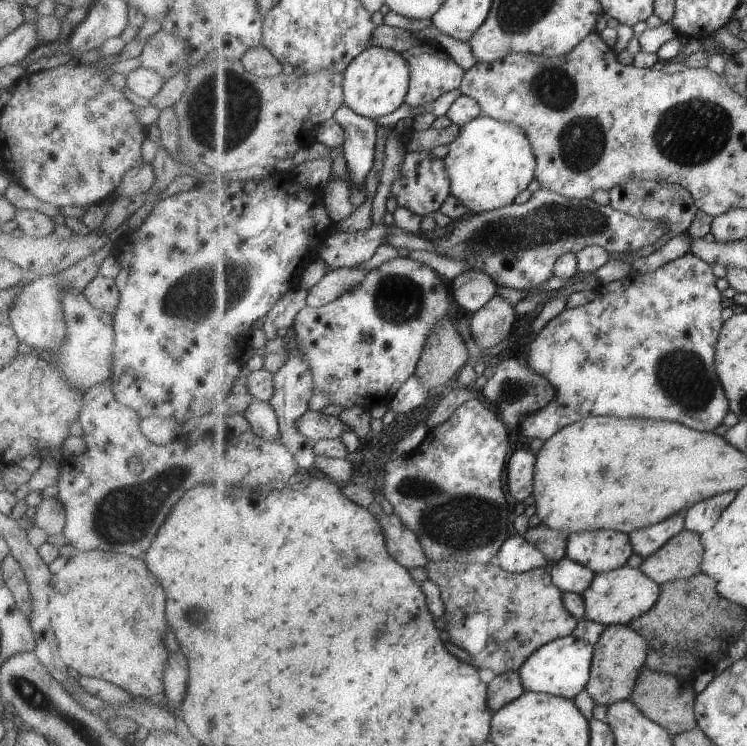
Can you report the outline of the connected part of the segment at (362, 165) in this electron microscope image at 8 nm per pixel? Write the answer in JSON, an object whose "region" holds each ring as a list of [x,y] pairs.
{"region":[[[347,104],[338,110],[336,120],[346,130],[344,159],[351,175],[352,185],[366,185],[368,174],[374,168],[376,144],[378,144],[378,122],[354,112]]]}

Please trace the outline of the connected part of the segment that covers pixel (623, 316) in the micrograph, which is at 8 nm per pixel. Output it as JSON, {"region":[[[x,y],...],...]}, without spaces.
{"region":[[[689,253],[687,256],[662,266],[660,270],[649,274],[633,272],[627,278],[606,284],[599,284],[596,290],[597,297],[592,302],[578,308],[565,309],[556,318],[551,320],[531,344],[529,354],[529,366],[534,372],[548,378],[557,388],[557,399],[544,410],[534,412],[522,422],[522,434],[528,440],[536,438],[550,440],[560,433],[560,430],[567,428],[570,424],[588,418],[590,414],[606,414],[606,416],[618,416],[618,418],[632,418],[632,416],[646,416],[646,418],[664,418],[664,420],[676,420],[686,424],[698,431],[714,431],[718,426],[724,425],[726,416],[730,414],[731,402],[728,399],[727,391],[723,386],[723,379],[719,377],[717,353],[719,339],[726,322],[722,318],[724,312],[724,294],[717,286],[718,276],[714,272],[714,266],[704,262],[702,258]]]}

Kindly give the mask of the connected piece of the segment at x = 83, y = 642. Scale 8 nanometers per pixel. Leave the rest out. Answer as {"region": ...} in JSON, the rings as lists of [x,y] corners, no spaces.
{"region":[[[92,550],[80,552],[48,584],[50,626],[58,642],[60,658],[80,676],[94,677],[120,686],[132,697],[146,697],[165,692],[164,668],[169,650],[164,644],[166,634],[166,594],[160,580],[148,570],[143,557]]]}

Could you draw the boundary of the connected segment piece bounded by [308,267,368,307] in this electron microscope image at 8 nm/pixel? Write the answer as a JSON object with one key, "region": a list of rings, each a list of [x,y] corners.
{"region":[[[361,267],[332,269],[320,284],[309,292],[308,305],[322,307],[339,300],[362,284],[367,274]]]}

